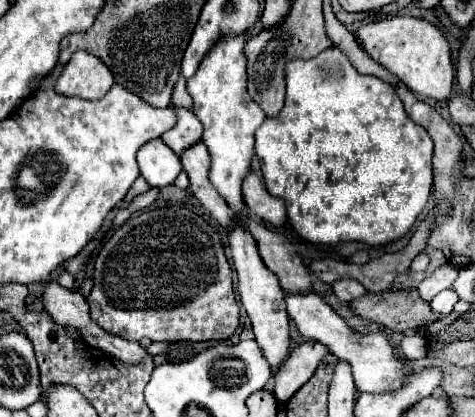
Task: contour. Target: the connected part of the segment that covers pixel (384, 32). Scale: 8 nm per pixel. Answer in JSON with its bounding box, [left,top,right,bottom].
[355,17,455,99]

